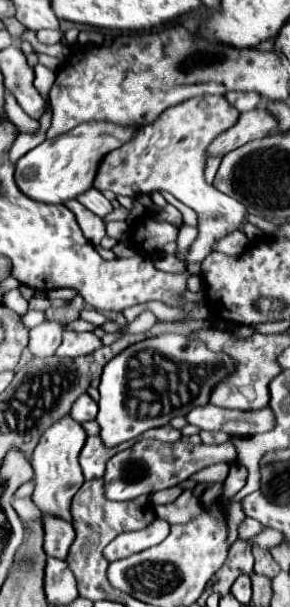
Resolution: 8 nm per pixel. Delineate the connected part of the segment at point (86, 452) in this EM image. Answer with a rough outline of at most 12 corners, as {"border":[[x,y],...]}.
{"border":[[90,436],[80,452],[84,478],[102,478],[106,462],[136,440],[113,448]]}

